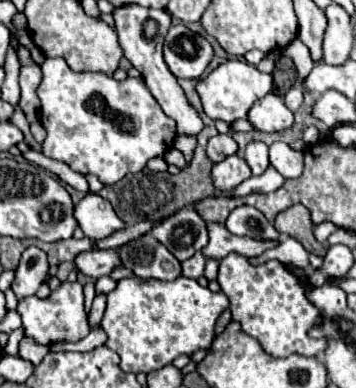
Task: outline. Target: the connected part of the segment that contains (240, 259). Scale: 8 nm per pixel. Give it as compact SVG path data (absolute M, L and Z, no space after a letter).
M232 253L220 261L218 285L230 299L232 321L240 323L242 331L254 337L268 355L288 357L298 353L306 357L320 357L326 351L326 337L310 337L310 329L320 327L324 321L322 311L308 299L312 285L306 285L284 263L272 259L262 265L252 265L248 257Z

